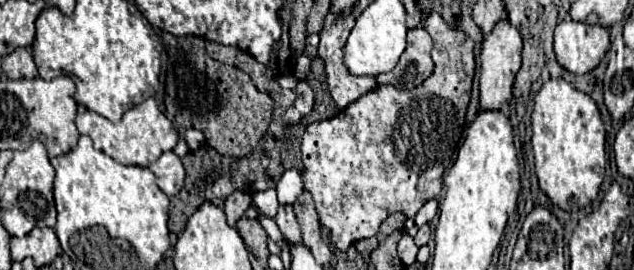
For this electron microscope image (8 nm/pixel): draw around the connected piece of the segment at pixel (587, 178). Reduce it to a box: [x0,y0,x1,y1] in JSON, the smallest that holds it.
[532,77,606,209]

